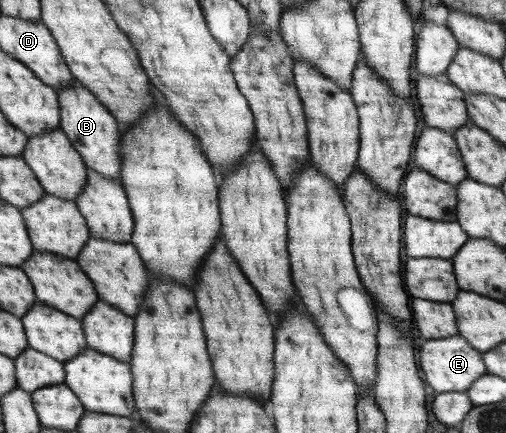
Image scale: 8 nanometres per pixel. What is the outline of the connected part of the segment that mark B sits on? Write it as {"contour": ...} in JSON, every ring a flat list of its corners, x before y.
{"contour":[[72,81,67,87,55,89,59,102,59,127,73,149,81,157,85,168,97,172,99,176,107,177,113,182,119,182,119,133,117,133,117,123,113,117,107,113,107,109,97,98,91,95,77,81]]}

